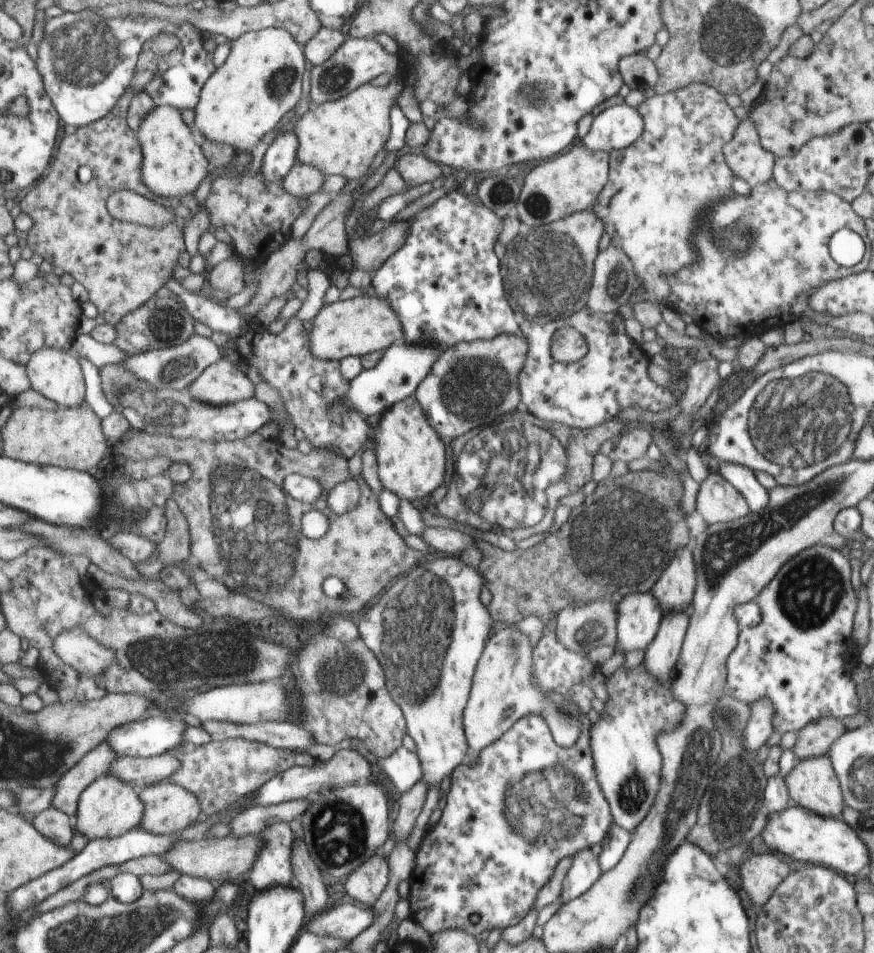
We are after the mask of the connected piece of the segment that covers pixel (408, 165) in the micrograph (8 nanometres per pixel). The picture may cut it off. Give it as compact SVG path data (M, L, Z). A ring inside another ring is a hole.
M405 153L395 160L393 168L399 172L407 185L407 190L426 182L436 183L440 177L440 166L424 153Z

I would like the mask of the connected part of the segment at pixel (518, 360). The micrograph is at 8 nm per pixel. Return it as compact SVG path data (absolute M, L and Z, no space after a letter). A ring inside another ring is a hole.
M522 332L459 342L436 359L414 396L422 404L430 424L447 439L465 435L474 426L491 426L498 416L516 410L520 402L519 375L528 352L529 340Z

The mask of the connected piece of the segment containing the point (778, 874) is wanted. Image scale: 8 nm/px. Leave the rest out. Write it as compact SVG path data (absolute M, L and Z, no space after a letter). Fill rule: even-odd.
M774 854L746 855L740 867L742 888L754 904L764 906L788 872L788 864Z

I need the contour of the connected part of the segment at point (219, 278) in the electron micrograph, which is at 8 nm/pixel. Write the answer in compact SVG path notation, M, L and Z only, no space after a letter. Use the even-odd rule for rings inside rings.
M233 256L222 262L219 262L209 274L209 281L215 291L230 292L230 294L240 294L246 290L246 282L244 282L244 265L238 257Z

